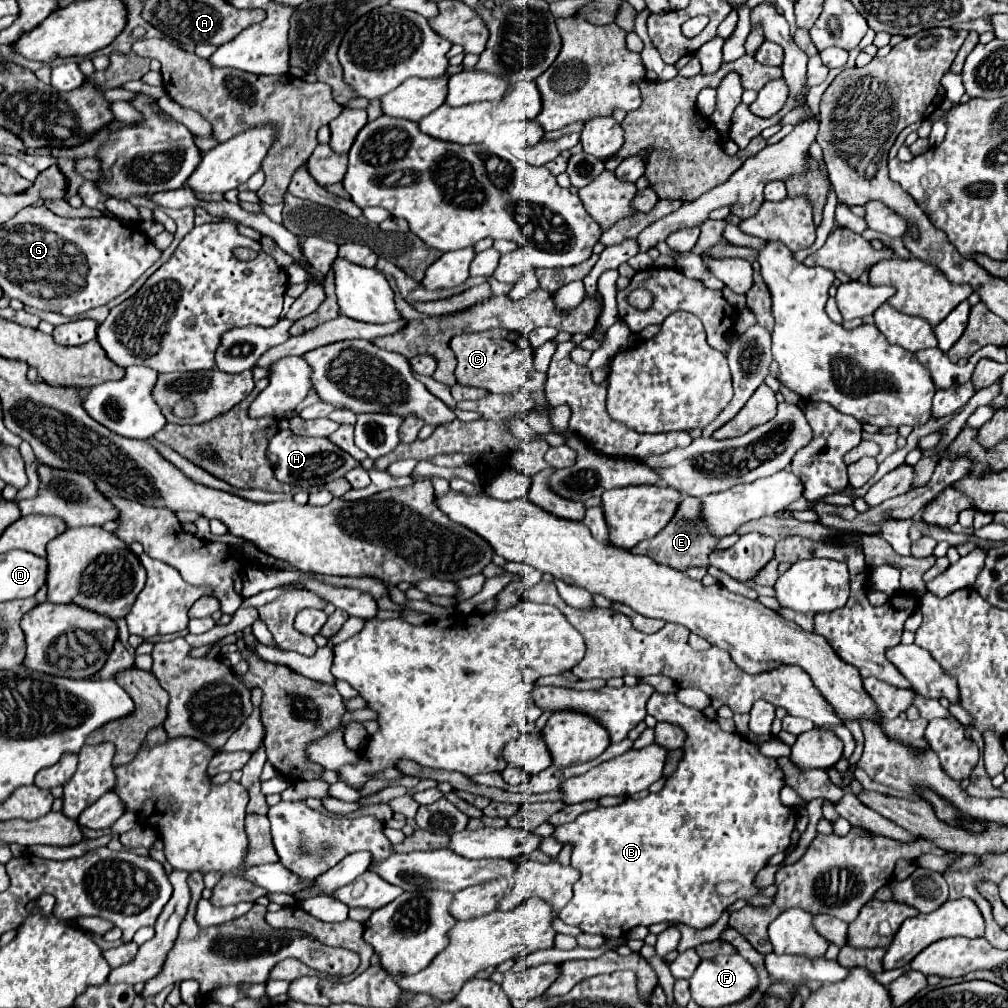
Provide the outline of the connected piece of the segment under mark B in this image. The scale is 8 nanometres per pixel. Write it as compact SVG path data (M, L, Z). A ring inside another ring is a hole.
M653 692L653 696L647 702L647 714L655 716L657 720L665 720L665 722L677 724L677 726L681 726L687 732L685 754L683 754L677 770L673 772L673 776L667 778L665 788L661 792L649 794L649 796L645 796L641 800L627 798L627 800L623 800L617 806L597 806L595 810L589 810L589 812L579 814L577 820L573 820L569 824L557 826L555 828L555 834L553 834L563 846L569 844L573 848L573 852L571 852L571 866L581 872L581 878L573 886L575 896L559 912L559 916L561 916L561 920L565 924L577 926L577 928L581 928L587 934L599 934L603 938L625 936L635 926L651 926L655 922L683 922L683 924L693 926L693 928L707 928L707 926L715 924L719 920L721 912L727 906L731 906L735 900L739 900L739 898L747 898L749 904L755 904L755 906L767 906L767 904L771 904L771 898L763 898L763 896L757 894L757 888L753 886L753 878L767 864L767 860L773 854L787 850L787 846L791 842L791 832L793 832L795 820L797 820L797 816L793 818L791 808L783 806L781 800L779 800L779 790L785 786L785 782L783 782L781 770L777 768L777 762L773 758L763 756L747 738L743 738L743 736L739 736L735 732L723 732L715 720L709 720L699 710L689 708L689 706L683 706L681 702L677 702L675 694L659 694L659 692Z

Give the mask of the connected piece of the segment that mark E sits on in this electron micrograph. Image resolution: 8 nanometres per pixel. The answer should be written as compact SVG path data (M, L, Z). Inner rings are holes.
M683 496L679 506L677 506L675 516L659 532L659 536L655 536L651 540L645 540L643 544L637 544L633 548L633 552L635 554L645 554L645 556L653 558L655 562L671 566L675 570L689 570L689 568L695 568L695 566L707 566L709 564L707 556L709 556L709 552L715 550L717 544L719 544L719 538L715 538L709 532L705 520L701 516L701 500L691 498L691 496Z

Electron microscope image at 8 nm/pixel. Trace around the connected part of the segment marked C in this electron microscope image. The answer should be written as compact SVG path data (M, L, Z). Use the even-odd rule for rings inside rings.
M495 328L477 334L463 334L451 340L451 350L457 356L455 378L461 386L479 386L493 394L515 394L525 390L525 394L533 394L537 400L537 410L543 414L551 414L553 406L545 400L545 380L543 372L533 368L533 348L529 342L523 342L517 332Z

